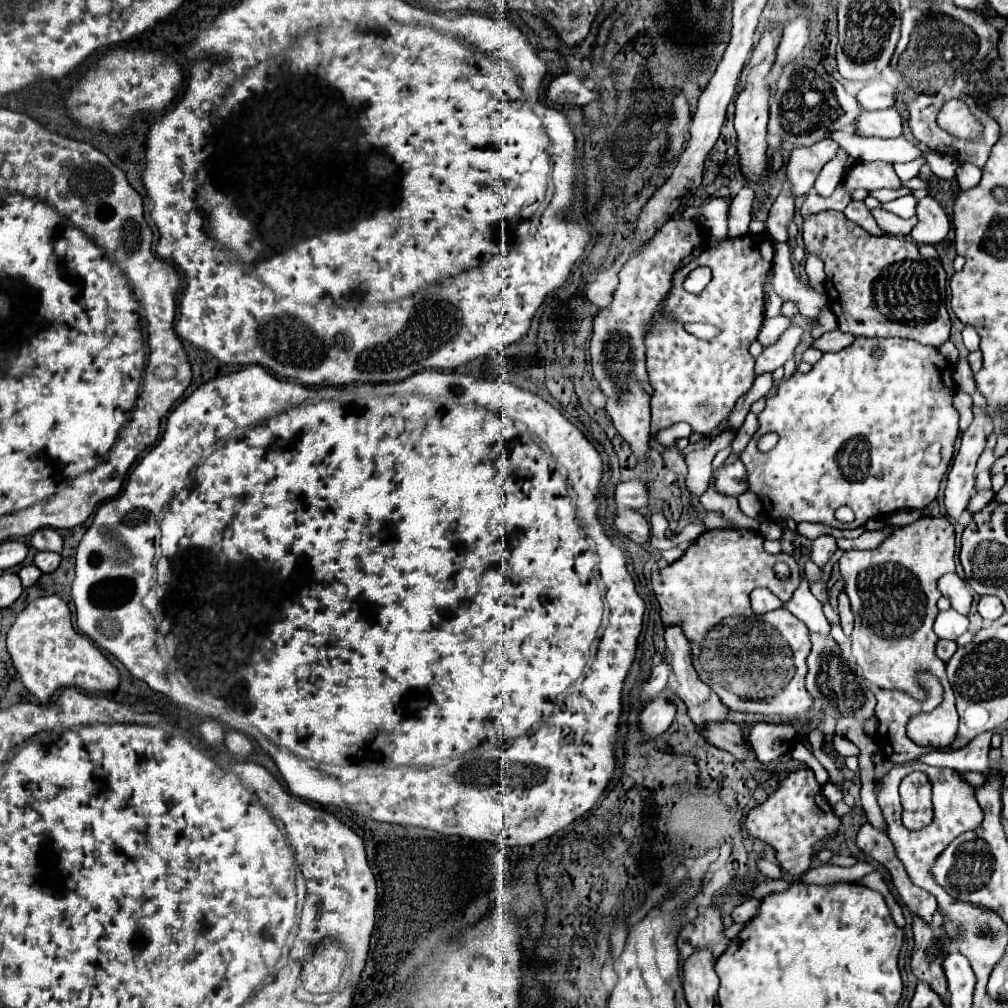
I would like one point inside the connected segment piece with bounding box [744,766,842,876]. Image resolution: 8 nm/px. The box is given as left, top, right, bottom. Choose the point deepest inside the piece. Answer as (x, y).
(796, 815)

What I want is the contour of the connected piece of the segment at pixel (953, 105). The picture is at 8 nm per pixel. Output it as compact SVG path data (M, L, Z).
M950 100L944 104L938 116L938 124L956 138L976 138L980 134L980 124L970 114L968 106L960 100Z

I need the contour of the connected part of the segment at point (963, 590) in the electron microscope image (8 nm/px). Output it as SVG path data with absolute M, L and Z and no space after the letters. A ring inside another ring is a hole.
M944 574L938 580L938 588L942 592L942 596L946 596L952 602L952 608L960 614L968 614L970 604L972 604L972 594L968 590L968 584L956 574Z

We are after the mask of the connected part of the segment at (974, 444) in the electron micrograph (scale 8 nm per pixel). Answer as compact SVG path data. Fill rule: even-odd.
M974 406L974 420L960 438L960 450L950 464L946 490L944 490L944 508L952 520L958 520L966 510L968 500L974 492L974 470L980 454L986 448L988 438L988 414L984 408Z

